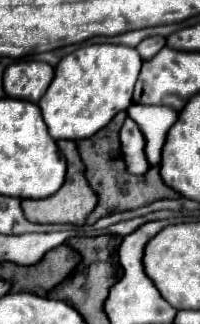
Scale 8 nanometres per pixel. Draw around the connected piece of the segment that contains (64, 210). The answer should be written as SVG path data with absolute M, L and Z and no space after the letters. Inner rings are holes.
M57 141L61 153L67 159L67 175L65 175L65 183L63 187L53 193L51 197L45 199L23 199L21 207L23 213L29 221L33 223L71 223L71 225L83 225L87 215L93 211L93 207L97 205L97 195L93 193L93 189L89 187L87 179L85 179L85 167L83 161L77 153L77 145L75 141Z

